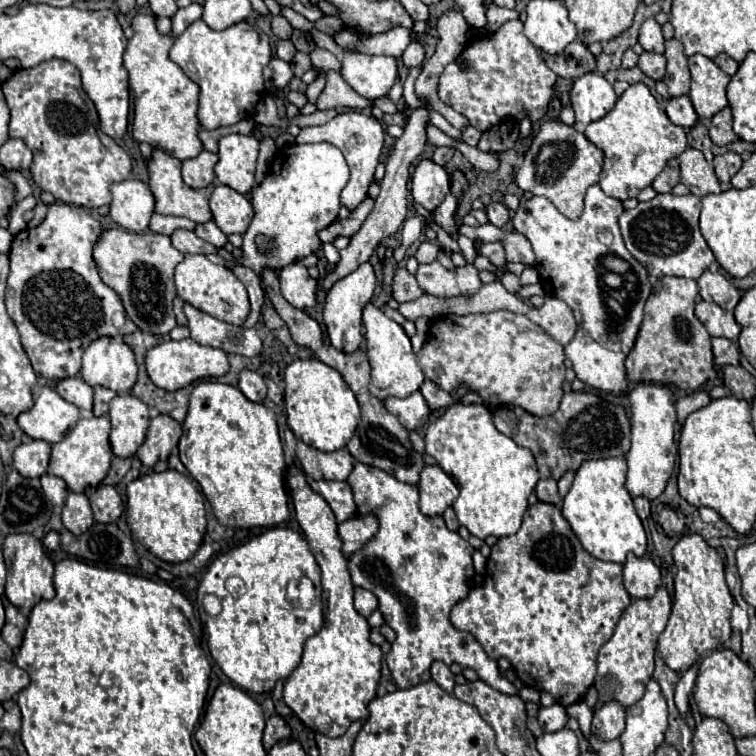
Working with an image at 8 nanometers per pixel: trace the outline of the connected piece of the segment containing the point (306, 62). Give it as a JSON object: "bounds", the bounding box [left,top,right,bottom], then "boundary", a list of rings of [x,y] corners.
{"bounds":[290,53,312,77],"boundary":[[[296,53],[296,55],[294,55],[294,59],[290,61],[290,65],[296,77],[302,77],[302,75],[312,67],[308,53]]]}

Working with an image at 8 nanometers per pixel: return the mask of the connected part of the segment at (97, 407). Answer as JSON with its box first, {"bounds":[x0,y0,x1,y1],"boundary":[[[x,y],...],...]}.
{"bounds":[94,387,116,415],"boundary":[[[94,387],[94,415],[106,415],[108,413],[108,403],[116,393],[108,387]]]}

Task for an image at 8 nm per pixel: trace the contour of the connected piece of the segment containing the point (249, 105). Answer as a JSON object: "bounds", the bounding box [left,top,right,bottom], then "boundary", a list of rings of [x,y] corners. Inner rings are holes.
{"bounds":[170,19,272,129],"boundary":[[[198,19],[176,37],[170,59],[200,85],[200,125],[204,129],[218,129],[254,115],[256,103],[264,93],[262,69],[272,59],[272,49],[268,37],[248,23],[236,23],[224,31],[214,31]]]}

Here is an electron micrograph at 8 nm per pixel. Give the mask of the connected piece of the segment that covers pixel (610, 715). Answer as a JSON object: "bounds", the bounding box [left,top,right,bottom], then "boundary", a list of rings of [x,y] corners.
{"bounds":[592,703,626,741],"boundary":[[[604,703],[596,713],[594,713],[594,721],[592,721],[592,735],[598,737],[600,741],[612,741],[618,739],[624,731],[624,715],[626,709],[616,703]]]}

